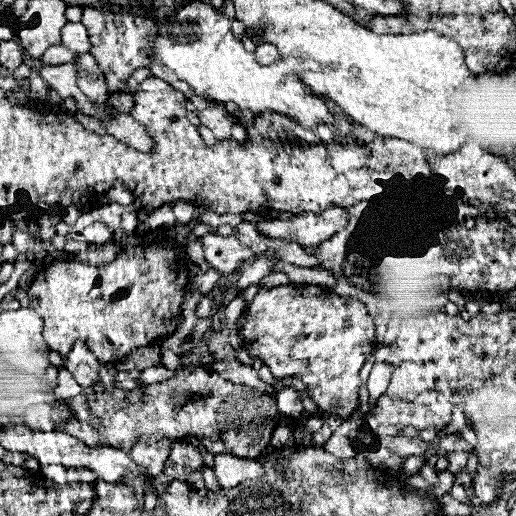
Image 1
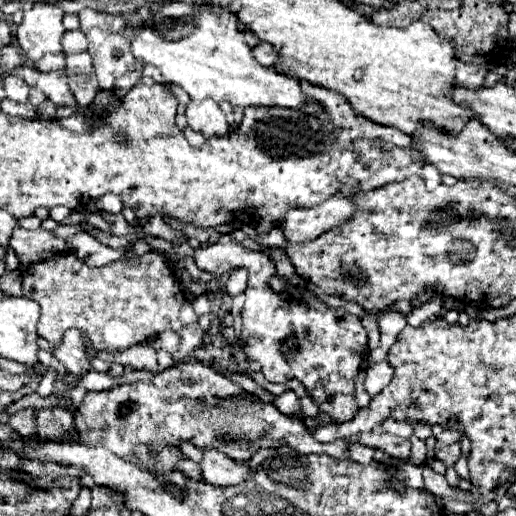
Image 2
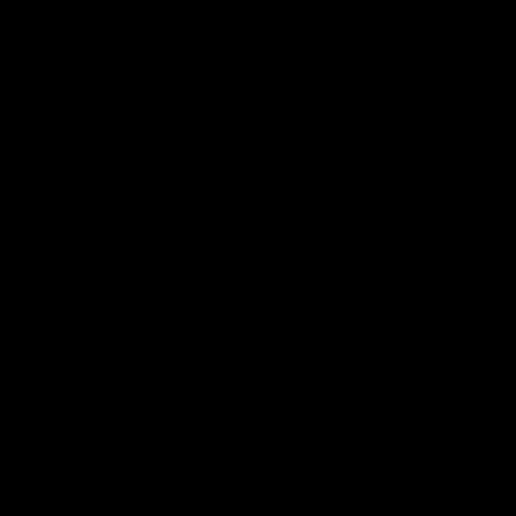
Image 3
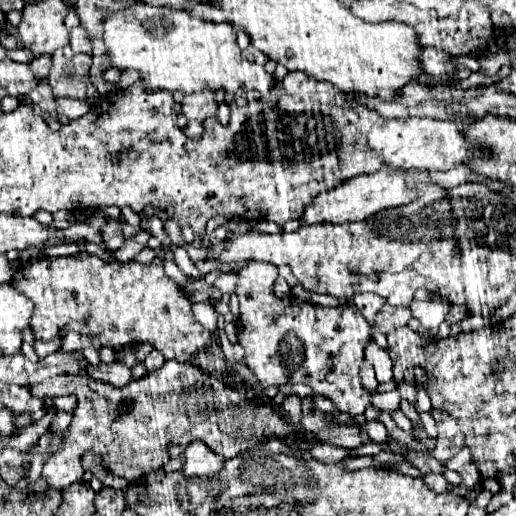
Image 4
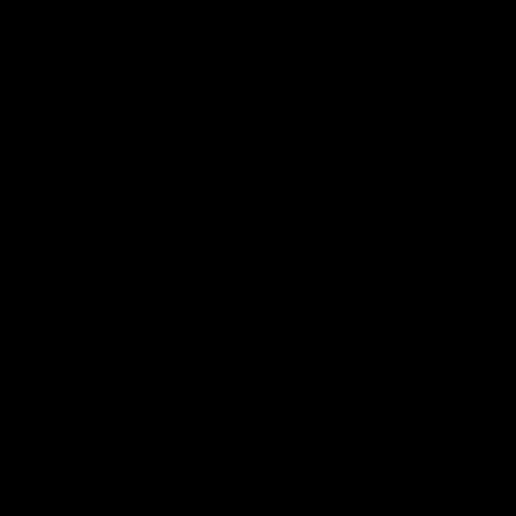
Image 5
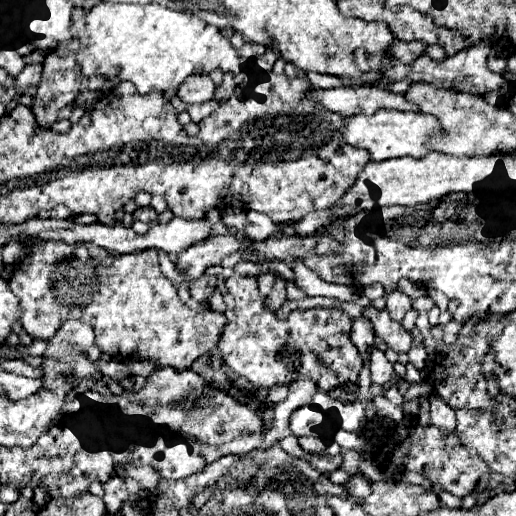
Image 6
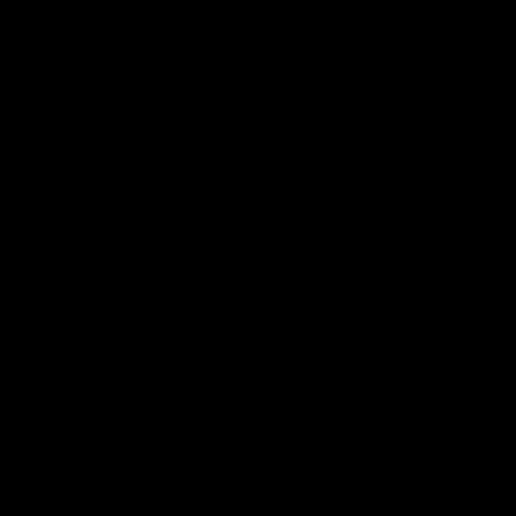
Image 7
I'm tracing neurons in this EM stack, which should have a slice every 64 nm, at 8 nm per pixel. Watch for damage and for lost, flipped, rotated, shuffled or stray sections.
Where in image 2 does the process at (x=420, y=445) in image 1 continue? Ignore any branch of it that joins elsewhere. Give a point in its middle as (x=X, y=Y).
(x=395, y=446)

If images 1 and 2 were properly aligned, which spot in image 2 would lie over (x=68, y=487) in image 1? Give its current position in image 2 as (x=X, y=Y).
(x=61, y=493)

